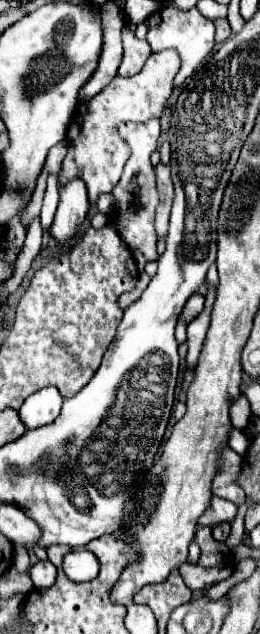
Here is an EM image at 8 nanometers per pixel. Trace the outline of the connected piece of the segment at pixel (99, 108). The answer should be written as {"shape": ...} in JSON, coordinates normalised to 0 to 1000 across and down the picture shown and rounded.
{"shape":[[[623,79],[577,85],[546,114],[500,123],[446,120],[392,145],[377,145],[354,158],[315,164],[308,177],[269,196],[262,208],[262,243],[238,256],[231,293],[246,293],[277,281],[315,281],[338,297],[346,322],[362,325],[392,303],[431,303],[454,290],[469,265],[500,246],[492,230],[462,221],[446,199],[462,192],[562,192],[585,183],[615,183],[646,151],[669,142],[669,120],[692,107],[692,91],[669,79]]]}

